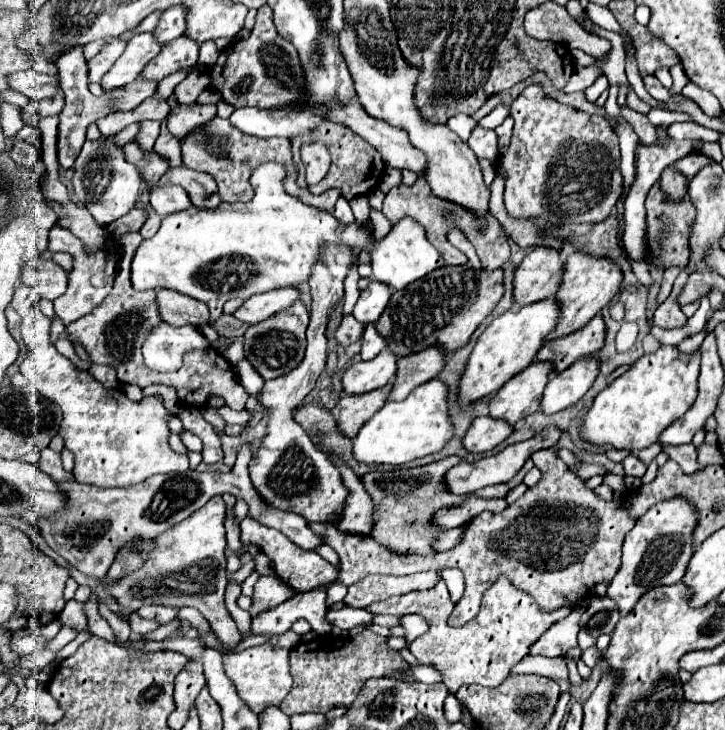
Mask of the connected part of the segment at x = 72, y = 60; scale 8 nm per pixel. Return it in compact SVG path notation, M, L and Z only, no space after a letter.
M83 45L71 47L67 51L63 51L61 55L57 55L57 67L59 67L59 79L61 79L61 87L65 93L65 107L59 115L59 137L57 137L57 157L59 157L59 165L63 169L73 167L73 161L77 157L77 153L81 151L83 143L85 143L85 133L87 127L99 119L103 119L105 115L115 111L115 95L119 91L123 91L123 87L117 87L101 97L91 95L89 91L89 69L87 69L87 61L83 55Z

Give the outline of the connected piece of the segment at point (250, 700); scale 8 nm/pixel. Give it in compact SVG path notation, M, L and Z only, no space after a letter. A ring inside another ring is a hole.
M263 643L259 647L249 647L243 651L231 651L223 655L225 673L231 679L231 683L237 689L237 695L245 701L245 705L253 713L261 713L269 705L279 707L285 695L291 691L291 675L289 675L289 651L287 649L275 649L271 643ZM257 657L257 667L255 667Z

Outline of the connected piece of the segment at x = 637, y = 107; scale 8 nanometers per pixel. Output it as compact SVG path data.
M630 85L628 88L626 104L633 110L644 113L645 115L647 115L651 109L650 105L638 98Z

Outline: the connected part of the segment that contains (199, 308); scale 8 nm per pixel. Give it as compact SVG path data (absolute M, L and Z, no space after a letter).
M157 289L157 303L161 319L169 325L205 325L209 321L209 307L179 291Z

